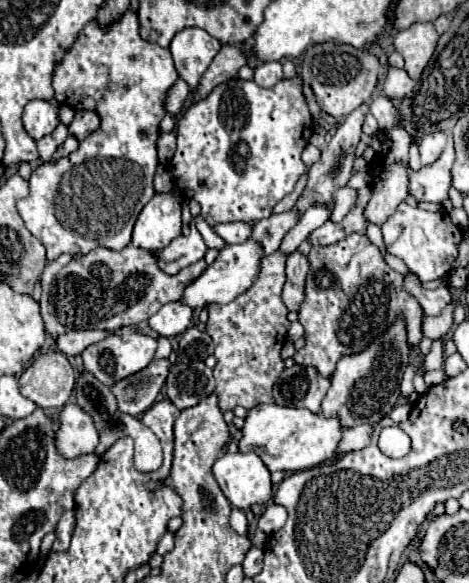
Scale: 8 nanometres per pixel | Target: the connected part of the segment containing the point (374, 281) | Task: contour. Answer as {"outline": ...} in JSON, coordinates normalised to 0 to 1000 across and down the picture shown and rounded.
{"outline":[[[753,400],[736,407],[723,417],[697,420],[697,424],[667,424],[659,431],[659,451],[663,465],[655,472],[655,492],[650,492],[650,516],[638,530],[638,554],[650,561],[650,595],[638,599],[625,616],[629,623],[642,626],[667,626],[680,633],[689,647],[706,647],[714,636],[714,626],[727,609],[748,609],[787,592],[808,568],[825,564],[846,540],[859,537],[864,554],[868,554],[868,575],[872,575],[872,592],[885,595],[893,592],[902,571],[898,571],[898,547],[902,533],[893,520],[859,496],[859,472],[838,465],[812,441],[808,427],[770,400]]]}

